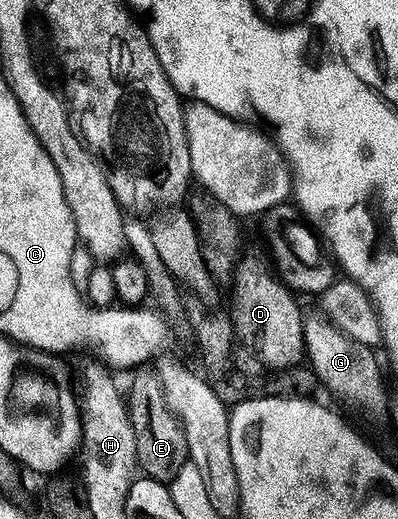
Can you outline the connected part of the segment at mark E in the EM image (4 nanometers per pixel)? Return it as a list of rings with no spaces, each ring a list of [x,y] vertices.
[[[141,366],[131,373],[132,381],[128,388],[126,384],[128,417],[134,430],[137,469],[149,480],[168,484],[178,474],[178,470],[182,470],[182,466],[189,463],[186,434],[170,406],[166,406],[159,375],[150,369],[151,367]]]

